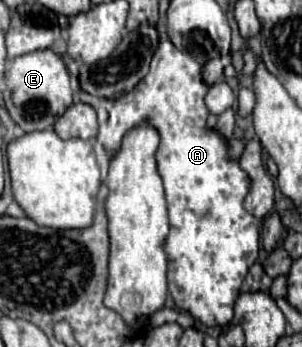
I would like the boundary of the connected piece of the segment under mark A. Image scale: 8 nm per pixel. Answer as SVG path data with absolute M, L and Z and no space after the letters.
M168 37L160 39L158 51L152 57L152 65L148 75L126 95L116 99L90 97L80 89L82 103L92 103L98 113L100 133L98 143L106 149L108 157L114 157L122 145L122 139L128 131L150 125L160 133L160 145L156 151L156 167L164 183L166 203L168 203L168 219L170 233L164 239L164 251L168 255L168 291L178 309L190 313L196 321L206 327L226 327L232 321L234 301L240 295L240 285L250 269L250 265L258 259L260 245L260 227L262 221L252 217L244 209L244 197L250 191L250 177L240 169L240 163L228 159L226 141L214 131L206 127L208 107L204 105L204 95L208 85L202 81L202 65L176 49Z

